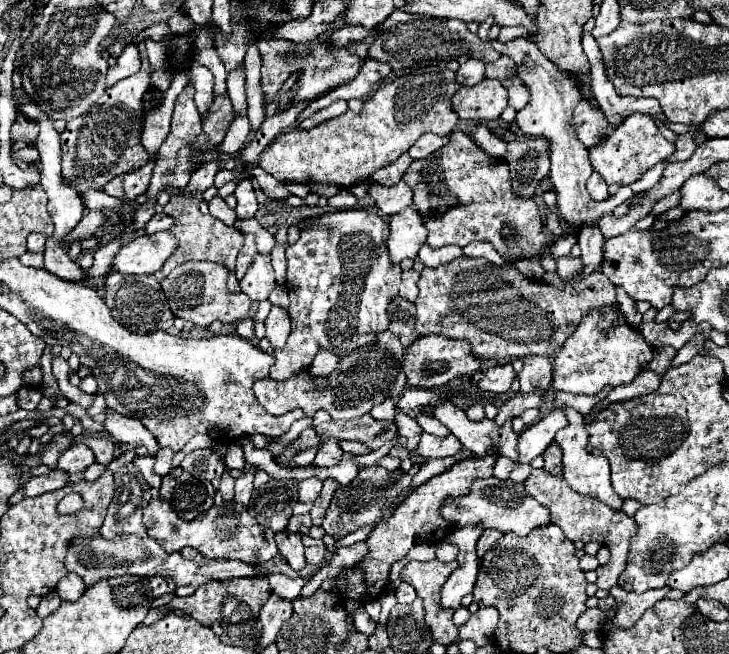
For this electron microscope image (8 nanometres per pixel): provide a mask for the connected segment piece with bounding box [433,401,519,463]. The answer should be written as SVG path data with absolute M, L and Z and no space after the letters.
M449 401L435 407L433 413L445 427L451 429L463 447L473 451L477 457L485 457L487 453L495 451L497 455L505 455L517 463L519 435L511 429L511 421L507 421L503 427L495 425L491 419L471 421L463 409L455 407Z

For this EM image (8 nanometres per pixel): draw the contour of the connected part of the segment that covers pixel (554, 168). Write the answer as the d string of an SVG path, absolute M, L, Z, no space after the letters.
M513 39L513 41L505 43L505 45L499 43L499 41L491 41L491 45L493 45L495 51L499 51L501 55L509 55L515 61L517 75L521 77L521 81L525 83L525 87L531 93L529 105L525 109L517 111L515 123L519 125L519 129L525 135L547 137L551 141L551 173L549 173L549 179L553 181L555 191L557 191L559 213L573 227L579 227L585 221L595 221L601 215L612 213L628 197L637 194L633 189L630 190L626 186L619 189L617 196L615 194L599 202L593 201L589 197L587 189L585 189L585 181L593 173L593 167L591 167L591 163L587 159L587 147L581 145L581 141L577 139L575 125L573 125L573 109L583 99L581 97L581 77L577 77L577 73L565 73L563 69L557 69L557 65L553 65L553 61L549 61L537 49L537 45L533 41L529 41L529 39Z

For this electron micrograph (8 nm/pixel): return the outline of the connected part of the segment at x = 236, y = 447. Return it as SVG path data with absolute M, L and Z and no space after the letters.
M231 443L225 453L225 465L229 469L243 469L245 467L245 457L243 457L243 445L241 443Z

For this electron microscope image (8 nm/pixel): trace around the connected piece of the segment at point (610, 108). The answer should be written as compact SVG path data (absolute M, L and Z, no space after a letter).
M603 63L591 67L591 91L593 91L593 95L595 95L597 105L603 109L605 117L607 117L613 125L619 125L621 121L625 121L627 115L638 112L648 116L658 117L676 134L697 130L696 125L689 126L672 122L666 123L660 104L655 98L621 97L621 95L617 95L613 83L609 83L607 77L605 77L605 67L603 67Z

